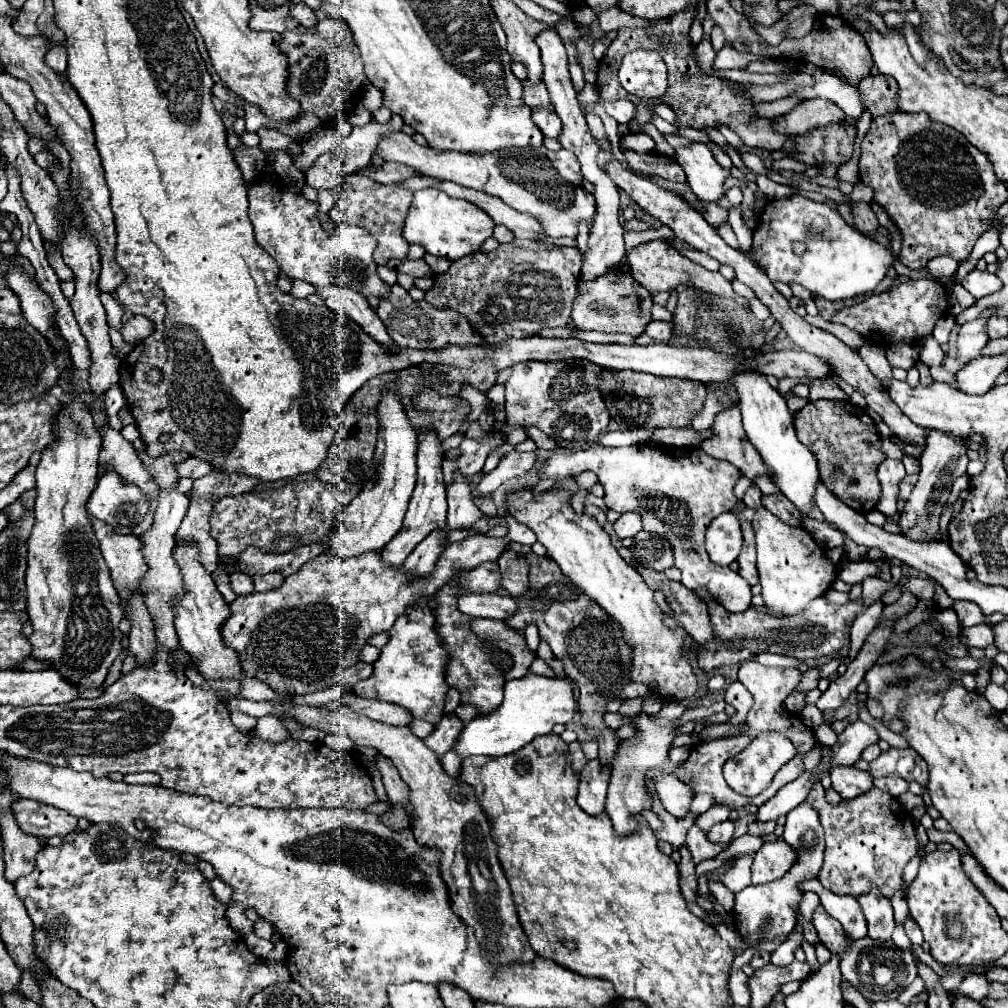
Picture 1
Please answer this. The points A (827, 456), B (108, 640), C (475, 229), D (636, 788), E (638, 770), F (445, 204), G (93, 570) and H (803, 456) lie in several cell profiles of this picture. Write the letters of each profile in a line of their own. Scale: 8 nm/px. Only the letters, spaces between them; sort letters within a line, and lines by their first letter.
A
B G
C F
D E
H

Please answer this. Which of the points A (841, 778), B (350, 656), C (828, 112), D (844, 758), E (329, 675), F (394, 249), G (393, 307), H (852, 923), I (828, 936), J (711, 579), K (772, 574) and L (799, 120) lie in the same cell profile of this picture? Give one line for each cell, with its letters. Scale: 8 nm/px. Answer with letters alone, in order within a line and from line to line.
A
B E
C L
D
F
G
H
I
J
K

